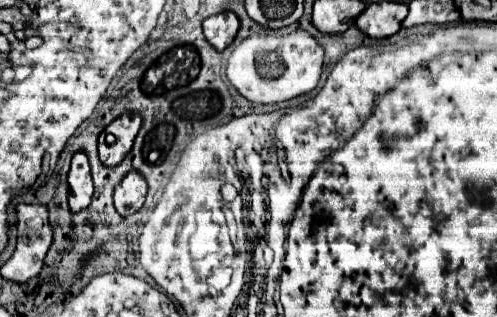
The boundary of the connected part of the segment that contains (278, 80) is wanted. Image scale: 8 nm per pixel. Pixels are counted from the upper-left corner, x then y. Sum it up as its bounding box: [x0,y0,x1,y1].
[227,30,323,104]

